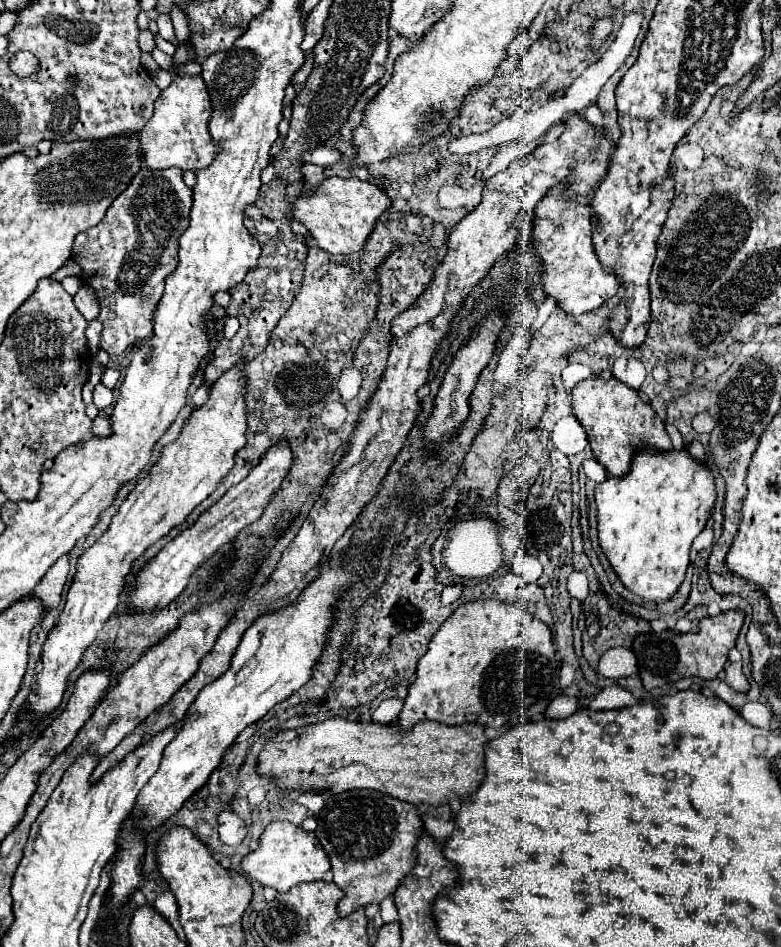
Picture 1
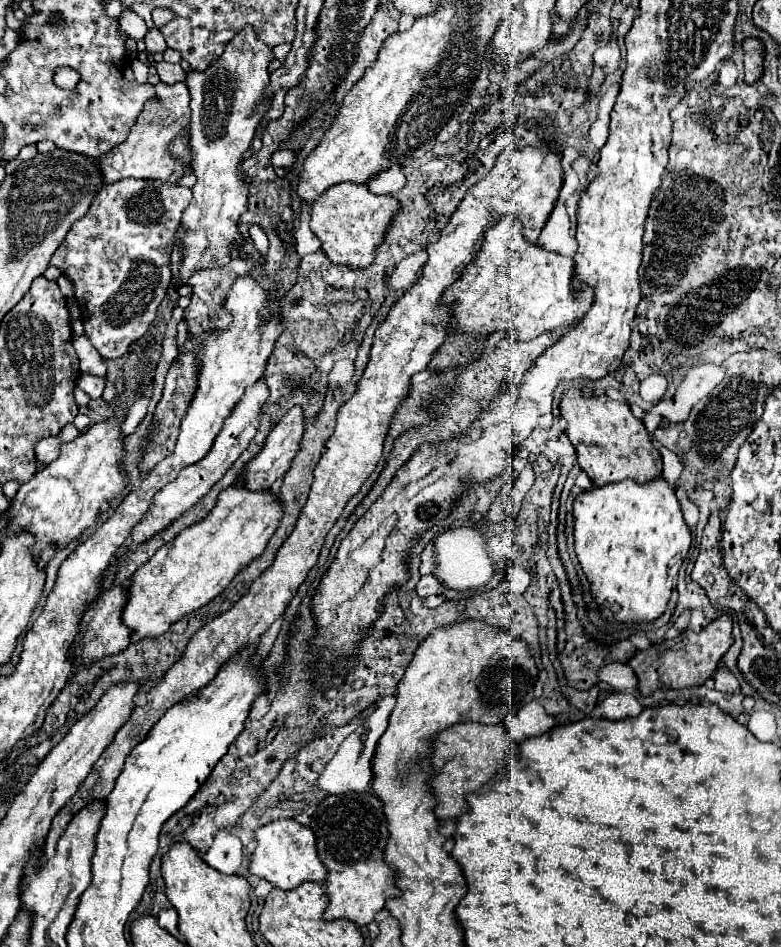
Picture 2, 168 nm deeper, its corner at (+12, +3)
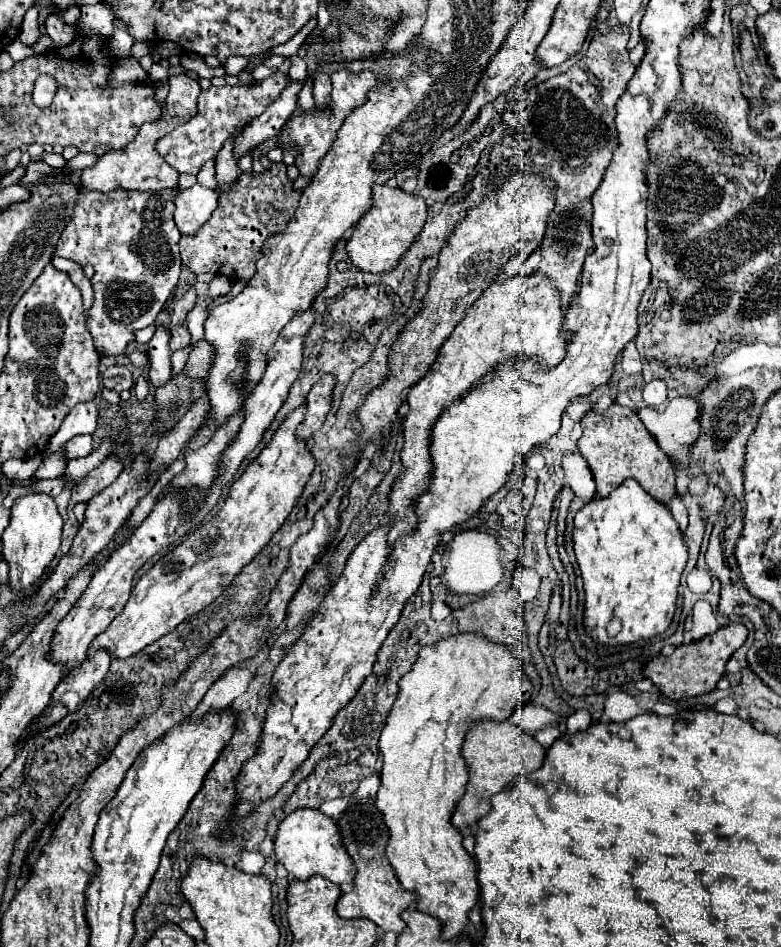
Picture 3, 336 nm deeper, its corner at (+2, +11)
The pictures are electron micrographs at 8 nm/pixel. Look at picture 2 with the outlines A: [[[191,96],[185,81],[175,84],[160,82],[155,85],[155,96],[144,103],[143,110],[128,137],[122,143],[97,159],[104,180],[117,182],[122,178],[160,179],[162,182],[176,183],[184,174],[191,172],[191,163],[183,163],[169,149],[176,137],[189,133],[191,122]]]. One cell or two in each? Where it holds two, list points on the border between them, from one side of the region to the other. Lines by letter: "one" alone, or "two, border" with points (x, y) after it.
A: one

